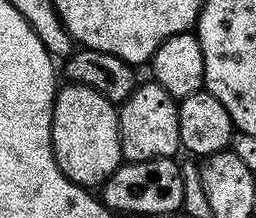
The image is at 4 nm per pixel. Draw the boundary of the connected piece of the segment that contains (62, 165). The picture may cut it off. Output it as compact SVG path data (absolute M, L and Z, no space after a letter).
M73 83L65 84L57 92L54 111L52 112L52 150L56 156L58 167L75 184L85 187L103 186L108 176L122 163L122 147L120 146L119 115L115 104L103 93L89 86Z

